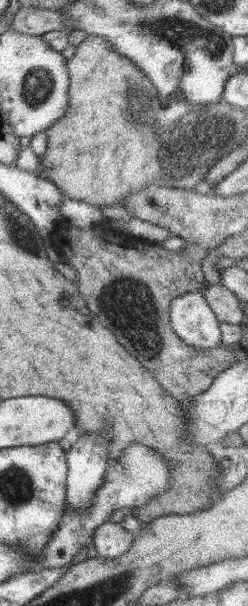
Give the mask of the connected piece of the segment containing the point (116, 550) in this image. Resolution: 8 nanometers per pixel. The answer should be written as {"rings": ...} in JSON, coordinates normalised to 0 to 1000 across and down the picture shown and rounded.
{"rings":[[[427,860],[379,876],[379,904],[403,919],[419,922],[460,922],[516,911],[544,883],[516,878],[484,863]]]}

